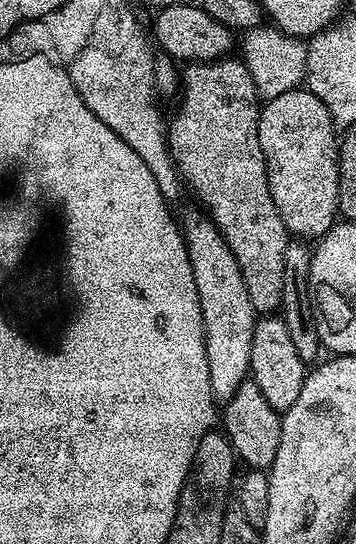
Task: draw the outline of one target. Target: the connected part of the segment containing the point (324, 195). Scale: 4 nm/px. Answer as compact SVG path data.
M296 89L268 100L257 116L259 149L265 158L271 197L290 236L316 241L338 222L339 135L327 105L308 89Z

